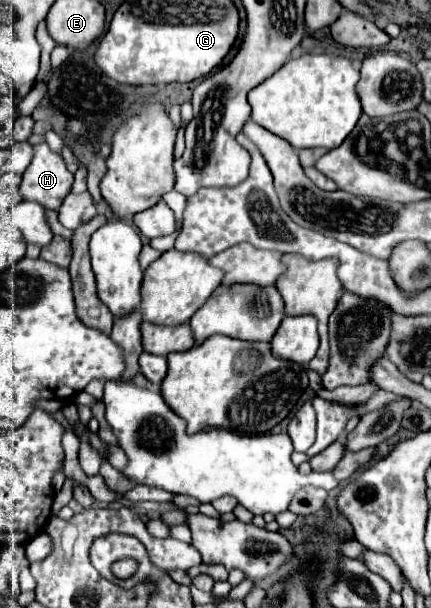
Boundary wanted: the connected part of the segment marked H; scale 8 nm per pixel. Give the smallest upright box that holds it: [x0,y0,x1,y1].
[21,143,73,209]

